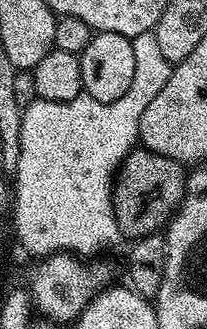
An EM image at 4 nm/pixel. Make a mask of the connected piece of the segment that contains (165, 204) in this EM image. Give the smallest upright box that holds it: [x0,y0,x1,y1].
[113,146,187,242]

